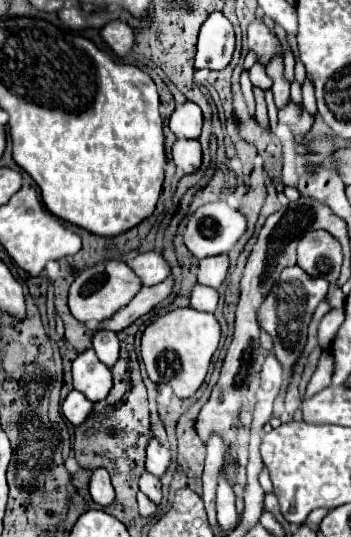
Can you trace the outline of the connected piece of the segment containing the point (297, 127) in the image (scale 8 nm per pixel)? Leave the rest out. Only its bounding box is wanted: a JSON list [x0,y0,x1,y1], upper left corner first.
[279,99,315,137]

